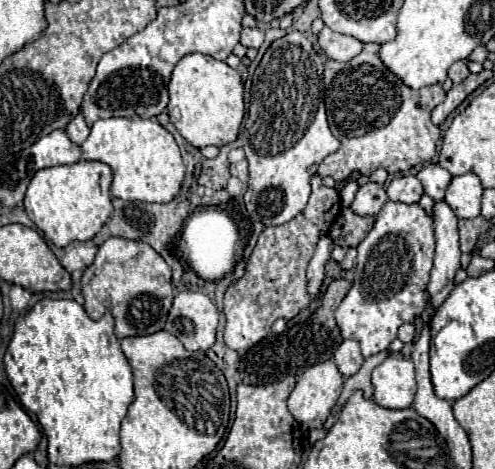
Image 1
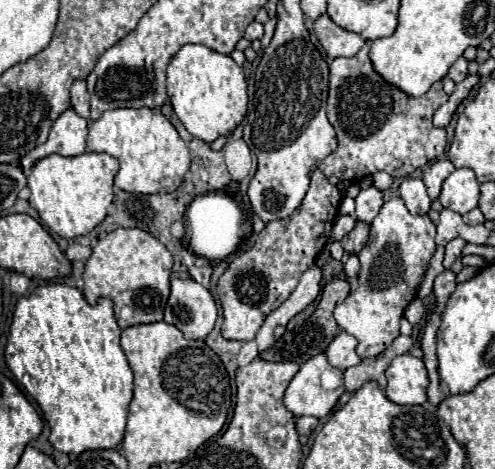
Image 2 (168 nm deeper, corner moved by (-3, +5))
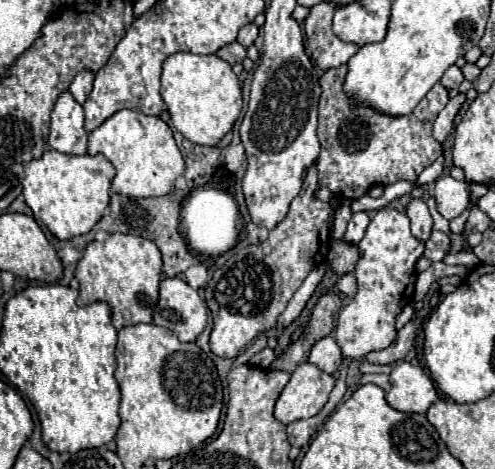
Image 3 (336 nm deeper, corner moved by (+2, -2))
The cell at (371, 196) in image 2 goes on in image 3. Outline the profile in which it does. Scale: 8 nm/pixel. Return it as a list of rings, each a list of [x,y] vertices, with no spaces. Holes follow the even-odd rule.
[[[355,212],[351,222],[349,222],[349,226],[347,226],[347,232],[345,232],[343,240],[347,244],[357,244],[365,234],[367,224],[369,224],[369,214],[367,212]]]

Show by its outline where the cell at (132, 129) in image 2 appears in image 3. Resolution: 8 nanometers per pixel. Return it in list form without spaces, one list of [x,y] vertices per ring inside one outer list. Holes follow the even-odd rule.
[[[119,110],[89,134],[89,154],[103,154],[115,166],[113,192],[147,198],[165,196],[175,180],[185,172],[185,160],[173,140],[171,128],[157,116],[147,116],[137,110]]]

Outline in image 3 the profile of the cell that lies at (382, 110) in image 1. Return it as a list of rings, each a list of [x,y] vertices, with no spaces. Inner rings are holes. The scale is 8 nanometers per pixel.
[[[339,66],[339,68],[325,70],[325,74],[319,78],[319,84],[323,90],[321,98],[319,98],[319,126],[317,126],[321,154],[315,162],[317,172],[319,172],[319,186],[327,186],[335,196],[341,196],[345,200],[359,200],[375,184],[389,186],[397,180],[409,180],[415,184],[421,170],[427,168],[429,164],[433,164],[441,152],[441,144],[431,136],[431,128],[433,128],[437,114],[449,102],[447,90],[443,88],[443,84],[435,84],[411,114],[393,118],[393,116],[379,114],[371,108],[355,106],[353,102],[349,102],[349,98],[343,92],[345,74],[347,74],[347,66]]]

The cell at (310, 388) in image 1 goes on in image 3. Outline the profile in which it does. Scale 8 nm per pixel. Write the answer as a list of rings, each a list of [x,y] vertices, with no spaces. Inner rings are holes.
[[[299,364],[277,398],[275,418],[283,424],[291,424],[295,420],[315,416],[325,406],[333,386],[333,376],[325,374],[315,364]]]

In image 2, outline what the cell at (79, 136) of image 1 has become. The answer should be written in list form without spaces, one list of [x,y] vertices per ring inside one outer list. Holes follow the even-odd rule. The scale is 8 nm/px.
[[[76,81],[70,89],[72,93],[72,109],[84,117],[84,119],[90,119],[90,105],[88,105],[88,91],[86,91],[86,81]]]

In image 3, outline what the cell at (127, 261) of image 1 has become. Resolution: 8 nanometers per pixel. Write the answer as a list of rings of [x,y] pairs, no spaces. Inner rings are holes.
[[[109,234],[105,242],[93,240],[83,258],[77,264],[75,278],[79,280],[79,306],[87,306],[93,302],[107,302],[113,312],[113,326],[121,330],[127,324],[151,322],[153,310],[159,298],[159,282],[163,276],[161,252],[155,242],[147,238],[139,238],[133,234]],[[123,310],[131,312],[131,320],[123,318]]]

